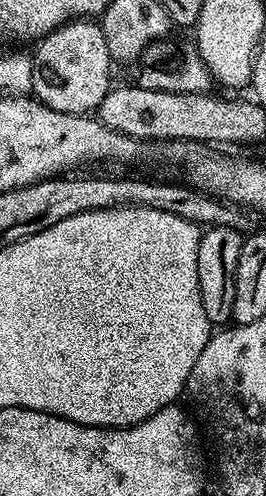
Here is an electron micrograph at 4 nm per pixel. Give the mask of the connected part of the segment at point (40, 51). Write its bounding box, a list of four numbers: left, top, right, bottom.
[31,18,115,116]

